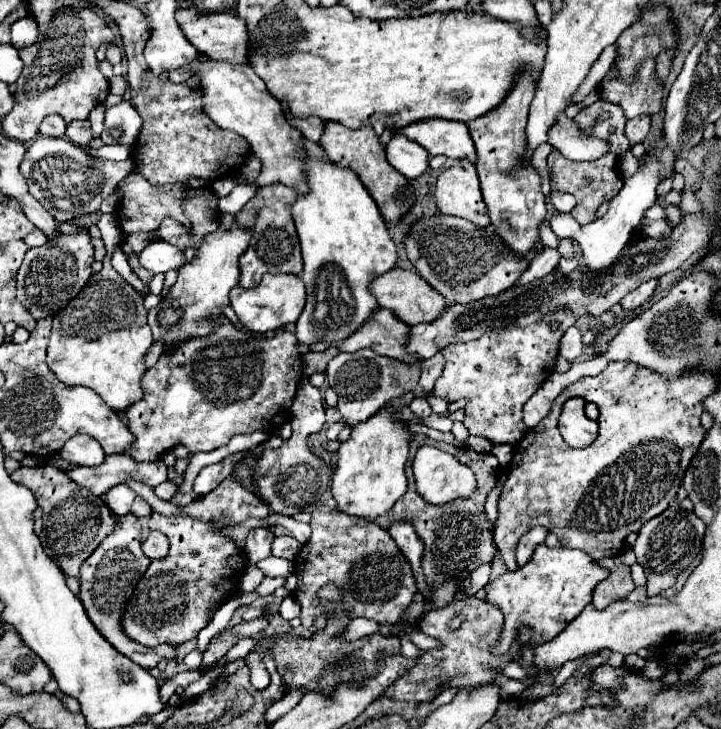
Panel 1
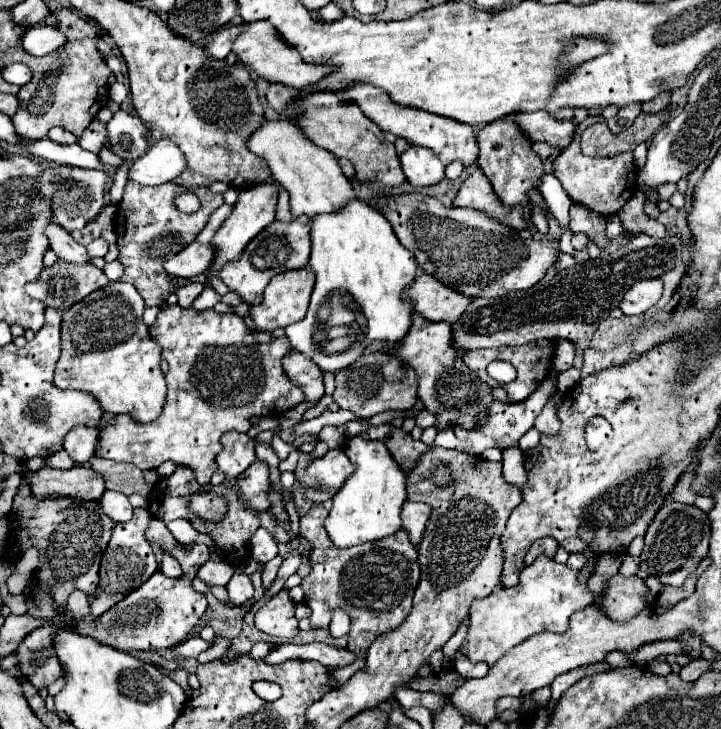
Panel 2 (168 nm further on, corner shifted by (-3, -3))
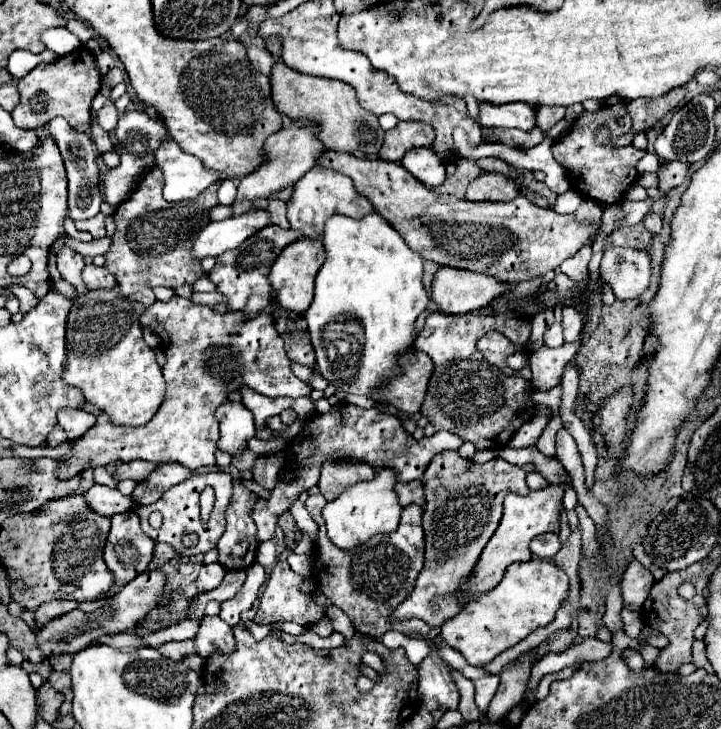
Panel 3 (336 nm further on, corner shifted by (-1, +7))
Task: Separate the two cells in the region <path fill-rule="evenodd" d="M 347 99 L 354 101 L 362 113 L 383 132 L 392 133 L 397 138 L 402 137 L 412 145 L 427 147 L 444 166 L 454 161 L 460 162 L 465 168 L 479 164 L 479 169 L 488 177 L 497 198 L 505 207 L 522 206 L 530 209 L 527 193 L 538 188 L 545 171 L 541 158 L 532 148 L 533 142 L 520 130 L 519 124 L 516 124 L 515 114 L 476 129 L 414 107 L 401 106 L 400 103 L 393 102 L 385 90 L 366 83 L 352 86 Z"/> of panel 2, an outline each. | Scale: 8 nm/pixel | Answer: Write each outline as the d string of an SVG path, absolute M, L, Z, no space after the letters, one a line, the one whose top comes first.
M366 83L352 86L347 99L354 101L362 110L362 113L376 123L383 132L388 132L402 137L412 145L427 147L434 152L444 166L454 161L460 162L465 168L477 163L479 158L479 146L476 128L459 123L453 119L439 115L428 114L427 111L417 110L414 107L401 106L395 103L385 90Z
M515 114L504 116L493 123L487 123L476 129L479 146L479 169L488 177L499 201L505 207L522 206L530 209L529 196L531 189L538 188L545 173L541 158L533 150L533 142L516 124Z

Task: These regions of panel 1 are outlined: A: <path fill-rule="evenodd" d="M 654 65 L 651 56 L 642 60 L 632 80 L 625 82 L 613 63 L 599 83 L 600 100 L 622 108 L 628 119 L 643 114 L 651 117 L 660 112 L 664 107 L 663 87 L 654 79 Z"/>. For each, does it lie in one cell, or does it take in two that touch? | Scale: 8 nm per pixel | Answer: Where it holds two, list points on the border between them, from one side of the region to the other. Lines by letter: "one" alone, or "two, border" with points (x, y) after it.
A: one

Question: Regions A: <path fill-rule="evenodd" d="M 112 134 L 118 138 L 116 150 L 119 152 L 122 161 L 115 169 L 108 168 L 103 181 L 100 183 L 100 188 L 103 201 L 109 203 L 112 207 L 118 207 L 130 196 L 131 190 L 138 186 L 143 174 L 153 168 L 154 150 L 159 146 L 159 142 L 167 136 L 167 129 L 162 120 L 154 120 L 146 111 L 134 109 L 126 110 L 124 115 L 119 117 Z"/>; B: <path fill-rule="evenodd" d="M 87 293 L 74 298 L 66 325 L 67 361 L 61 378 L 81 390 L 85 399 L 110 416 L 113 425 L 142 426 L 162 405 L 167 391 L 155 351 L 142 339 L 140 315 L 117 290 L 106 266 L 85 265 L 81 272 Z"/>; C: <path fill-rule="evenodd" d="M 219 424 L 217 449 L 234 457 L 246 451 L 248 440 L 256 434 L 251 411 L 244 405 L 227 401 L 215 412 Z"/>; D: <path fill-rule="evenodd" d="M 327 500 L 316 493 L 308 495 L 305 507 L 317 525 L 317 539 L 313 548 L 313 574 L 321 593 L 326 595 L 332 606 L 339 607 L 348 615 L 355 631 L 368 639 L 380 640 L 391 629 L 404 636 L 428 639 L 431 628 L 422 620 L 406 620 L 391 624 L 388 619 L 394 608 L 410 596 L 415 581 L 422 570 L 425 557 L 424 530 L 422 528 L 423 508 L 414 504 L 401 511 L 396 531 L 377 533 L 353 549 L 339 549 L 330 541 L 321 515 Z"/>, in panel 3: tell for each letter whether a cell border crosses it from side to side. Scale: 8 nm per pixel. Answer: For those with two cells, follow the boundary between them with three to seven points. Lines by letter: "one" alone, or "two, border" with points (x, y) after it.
A: one
B: two, border (115, 287), (98, 287), (87, 290)
C: one
D: one

